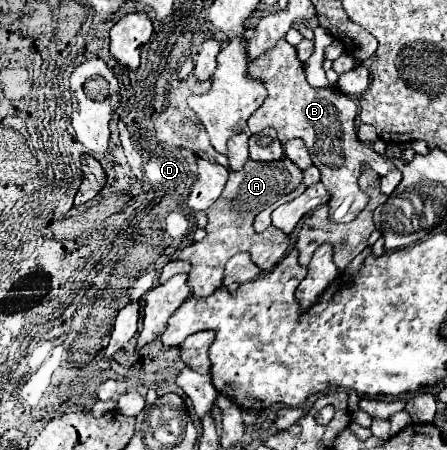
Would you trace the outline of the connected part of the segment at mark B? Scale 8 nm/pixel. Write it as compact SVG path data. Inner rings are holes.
M284 38L278 40L274 48L250 62L248 76L266 82L268 92L262 106L248 120L250 132L258 134L258 130L274 128L282 144L290 138L302 138L312 156L312 164L320 170L320 180L330 194L328 218L336 223L351 222L352 214L356 218L368 203L368 196L358 188L358 176L362 174L364 166L372 164L376 174L386 174L390 168L394 168L390 160L384 160L370 146L356 138L354 120L358 106L354 100L334 88L312 88L306 82L302 62L296 58L296 48L290 46Z

